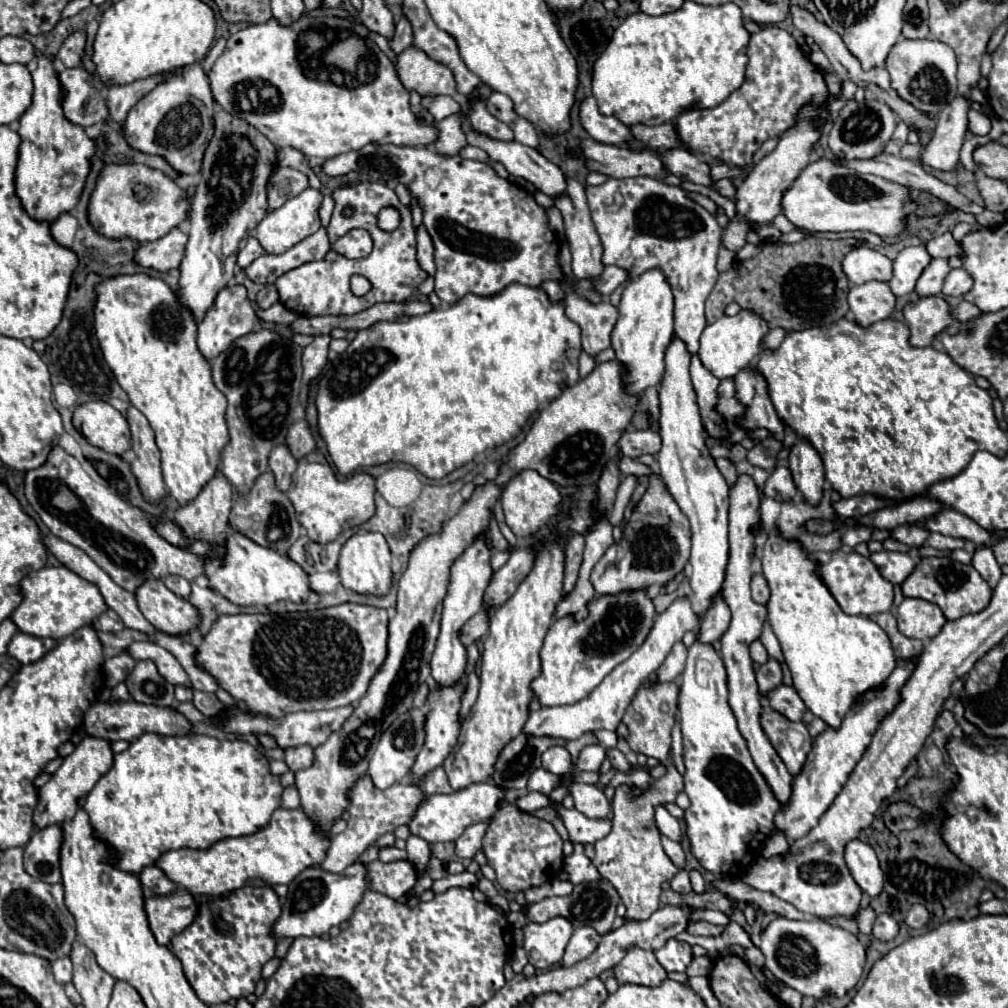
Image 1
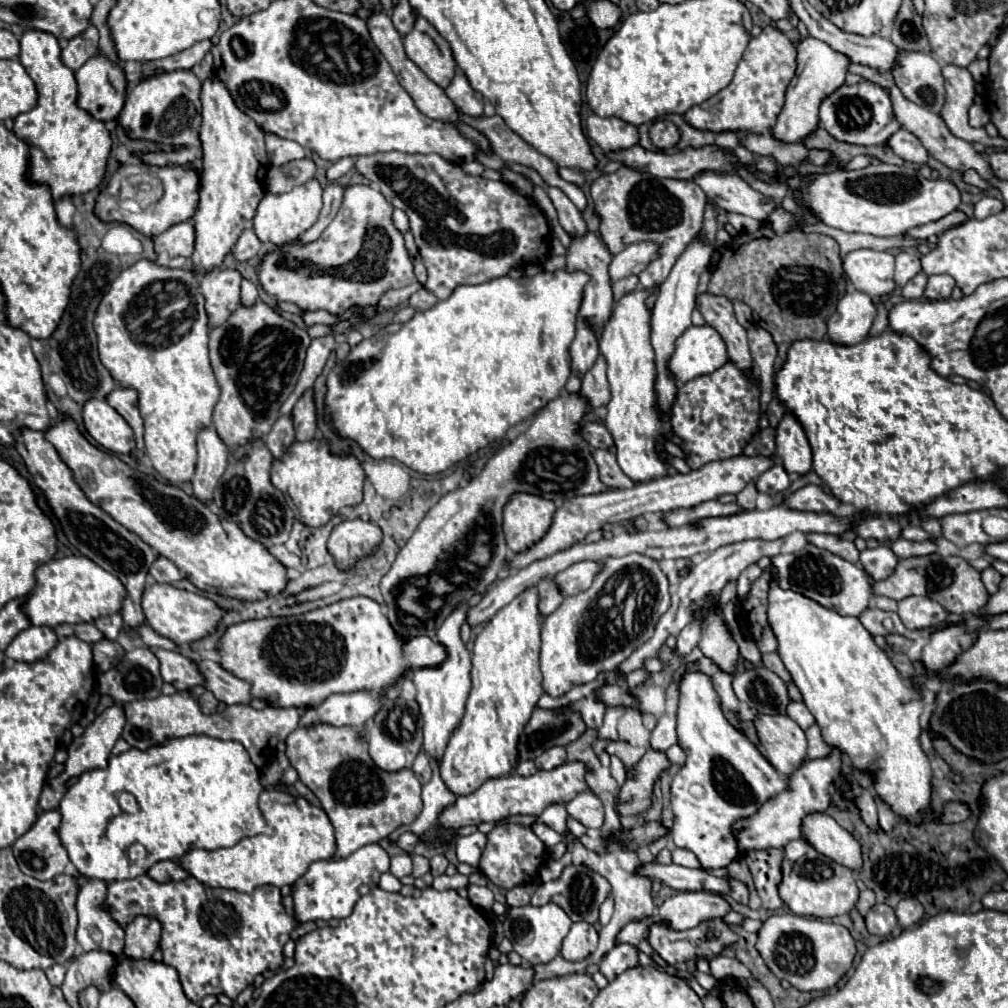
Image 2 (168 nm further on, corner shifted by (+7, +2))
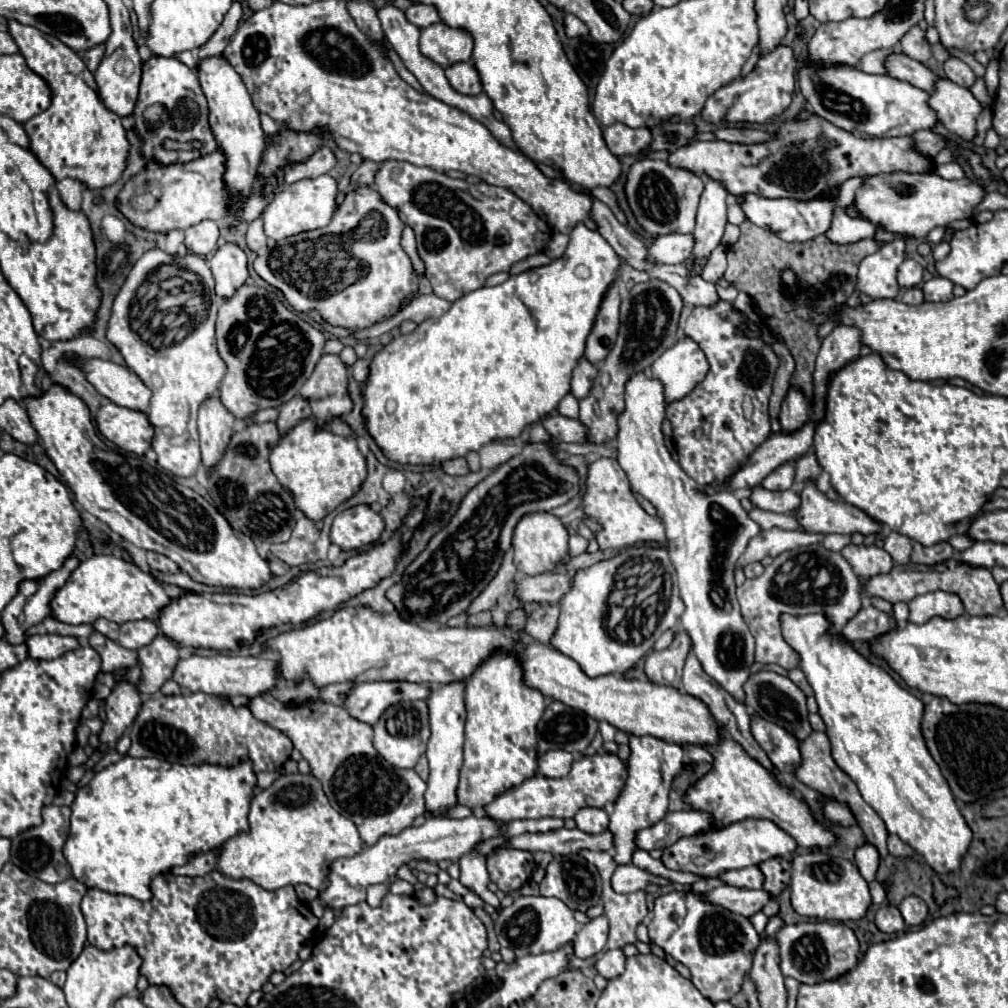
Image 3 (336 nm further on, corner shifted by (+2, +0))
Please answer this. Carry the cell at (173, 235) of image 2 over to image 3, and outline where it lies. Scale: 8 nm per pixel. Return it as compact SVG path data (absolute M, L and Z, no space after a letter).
M202 220L200 224L190 226L184 234L186 234L186 246L190 252L198 256L208 256L210 252L216 250L220 230L214 220Z

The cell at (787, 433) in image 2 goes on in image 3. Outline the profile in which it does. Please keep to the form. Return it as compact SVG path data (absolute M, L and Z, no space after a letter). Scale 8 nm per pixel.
M790 388L782 402L782 412L778 416L782 430L796 430L798 426L802 426L802 422L806 422L810 414L808 408L810 404L808 404L808 398L802 394L802 390Z

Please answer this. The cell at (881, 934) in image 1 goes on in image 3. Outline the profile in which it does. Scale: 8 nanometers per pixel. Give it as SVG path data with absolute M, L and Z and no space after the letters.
M892 904L880 906L880 910L876 912L876 926L878 926L878 930L882 930L886 934L894 934L894 932L900 932L906 928L900 910Z

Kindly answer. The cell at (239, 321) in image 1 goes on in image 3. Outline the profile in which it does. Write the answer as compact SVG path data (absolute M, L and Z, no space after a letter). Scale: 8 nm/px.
M222 244L208 264L216 278L216 294L220 298L230 298L230 294L234 294L234 290L248 278L246 254L238 244Z

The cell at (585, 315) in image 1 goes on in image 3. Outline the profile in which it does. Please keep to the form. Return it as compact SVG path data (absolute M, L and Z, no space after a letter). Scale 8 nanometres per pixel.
M582 358L572 372L570 394L576 396L578 400L586 398L586 394L590 394L590 386L594 382L594 376L596 376L596 366L592 366L586 358Z

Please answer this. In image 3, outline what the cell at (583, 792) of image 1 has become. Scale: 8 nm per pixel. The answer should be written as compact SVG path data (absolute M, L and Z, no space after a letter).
M582 808L574 820L578 828L588 834L602 834L608 828L608 814L598 808Z

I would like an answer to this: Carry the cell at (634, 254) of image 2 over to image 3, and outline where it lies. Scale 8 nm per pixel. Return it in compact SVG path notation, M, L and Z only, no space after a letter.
M668 234L656 238L650 246L648 260L656 264L682 264L694 246L694 234Z

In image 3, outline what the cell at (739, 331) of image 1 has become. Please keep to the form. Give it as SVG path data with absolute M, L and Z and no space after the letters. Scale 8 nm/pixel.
M680 338L650 366L652 378L660 380L664 386L666 404L688 396L694 386L702 382L706 370L706 356L698 350L696 342L690 342L690 338Z

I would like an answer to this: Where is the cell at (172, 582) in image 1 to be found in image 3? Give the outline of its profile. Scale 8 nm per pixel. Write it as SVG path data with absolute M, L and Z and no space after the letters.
M148 552L146 560L154 572L178 572L180 570L170 558L166 558L164 554L158 554L158 552Z

